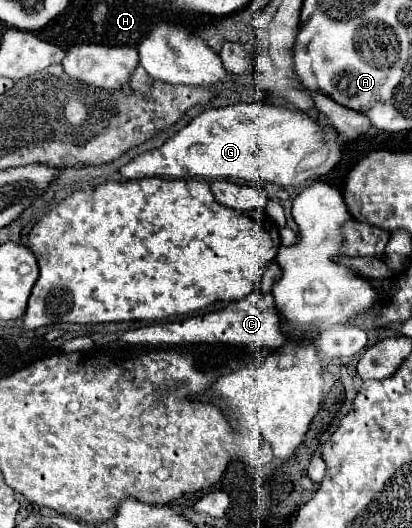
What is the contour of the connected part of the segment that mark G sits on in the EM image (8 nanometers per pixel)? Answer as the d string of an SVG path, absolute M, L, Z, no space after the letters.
M232 104L226 108L206 108L196 118L188 122L182 130L178 130L164 146L158 150L150 150L128 162L120 168L122 178L148 178L148 176L172 176L172 178L204 178L226 179L242 178L248 182L272 182L282 188L300 186L308 178L316 178L328 174L334 164L340 160L340 146L336 144L336 130L328 126L320 126L310 120L306 114L290 110L286 106L274 104Z

